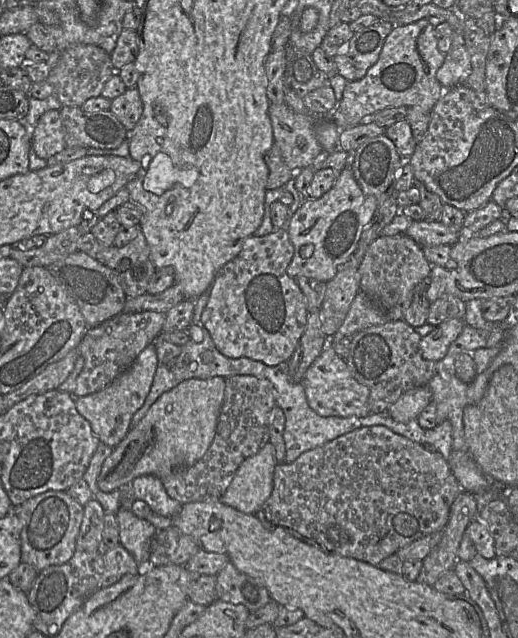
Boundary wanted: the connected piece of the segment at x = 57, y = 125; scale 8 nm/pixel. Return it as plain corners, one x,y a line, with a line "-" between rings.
59,110
45,112
30,129
33,134
31,148
41,159
48,160
66,147
65,128

